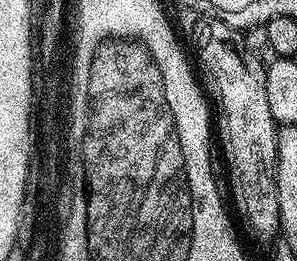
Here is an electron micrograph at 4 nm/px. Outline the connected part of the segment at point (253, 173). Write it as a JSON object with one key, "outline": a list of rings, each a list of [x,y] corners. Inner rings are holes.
{"outline":[[[214,17],[208,19],[208,23],[201,24],[195,31],[195,55],[199,58],[198,70],[206,94],[213,100],[217,147],[223,150],[223,159],[227,162],[227,183],[231,186],[229,203],[233,211],[235,206],[234,214],[243,218],[244,225],[261,242],[271,245],[281,231],[281,197],[277,197],[275,176],[279,132],[266,92],[267,68],[264,61],[251,52],[243,36],[246,34],[240,28],[225,25],[225,21]]]}

